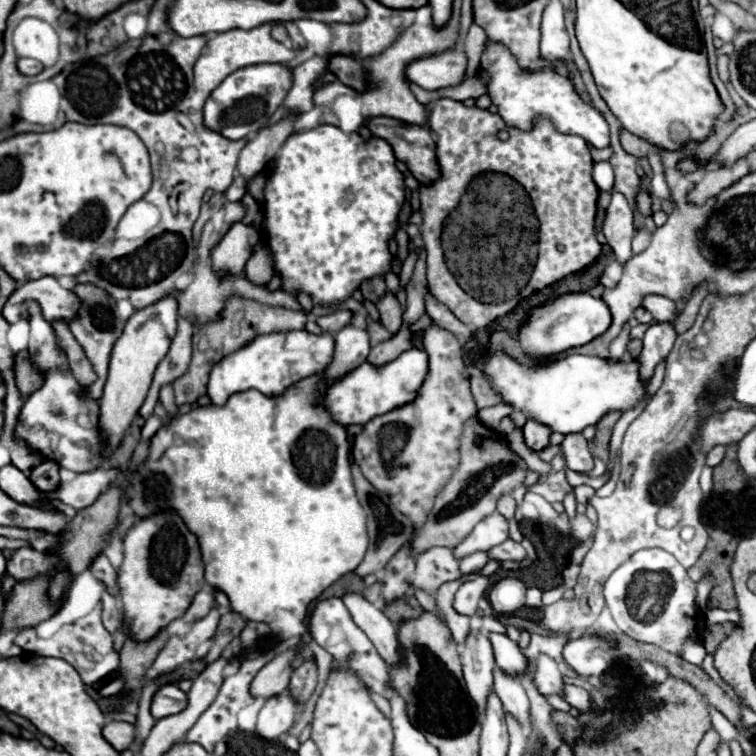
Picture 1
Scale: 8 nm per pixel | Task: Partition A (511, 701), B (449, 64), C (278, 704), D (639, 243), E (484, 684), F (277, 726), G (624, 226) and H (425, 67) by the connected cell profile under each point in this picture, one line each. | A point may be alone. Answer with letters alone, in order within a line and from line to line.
A
B H
C F
D
E
G

